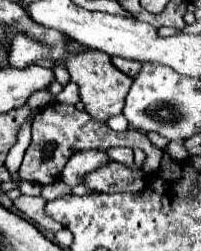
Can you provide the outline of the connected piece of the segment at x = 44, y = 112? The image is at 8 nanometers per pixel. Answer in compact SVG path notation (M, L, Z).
M53 103L45 109L41 109L37 113L37 117L33 119L31 125L31 145L25 151L23 163L17 171L19 179L27 179L31 183L39 183L39 185L47 185L47 183L55 183L59 179L59 173L65 165L65 161L81 149L99 149L105 151L109 147L139 147L145 151L147 155L147 163L149 167L159 167L161 161L161 153L155 145L151 145L151 141L147 139L145 133L135 131L135 129L127 129L123 133L117 133L113 129L109 129L107 125L101 125L99 121L93 121L93 117L89 117L89 113L79 111L73 105L63 105L63 103Z

